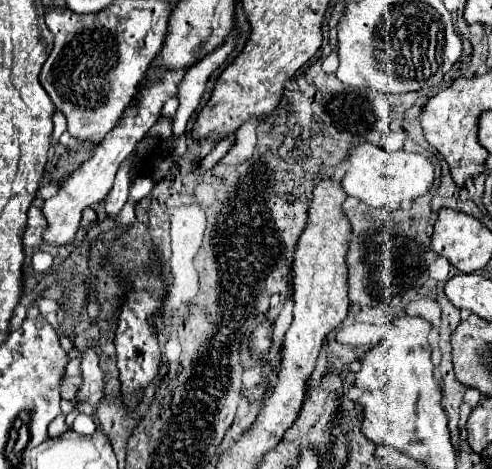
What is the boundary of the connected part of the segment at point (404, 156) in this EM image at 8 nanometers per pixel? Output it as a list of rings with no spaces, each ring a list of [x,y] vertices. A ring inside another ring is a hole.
[[[360,143],[350,151],[348,159],[350,169],[342,179],[342,189],[370,207],[388,207],[396,211],[400,209],[402,201],[414,201],[426,195],[434,183],[434,165],[428,157],[420,153],[410,151],[388,153],[378,145]]]

